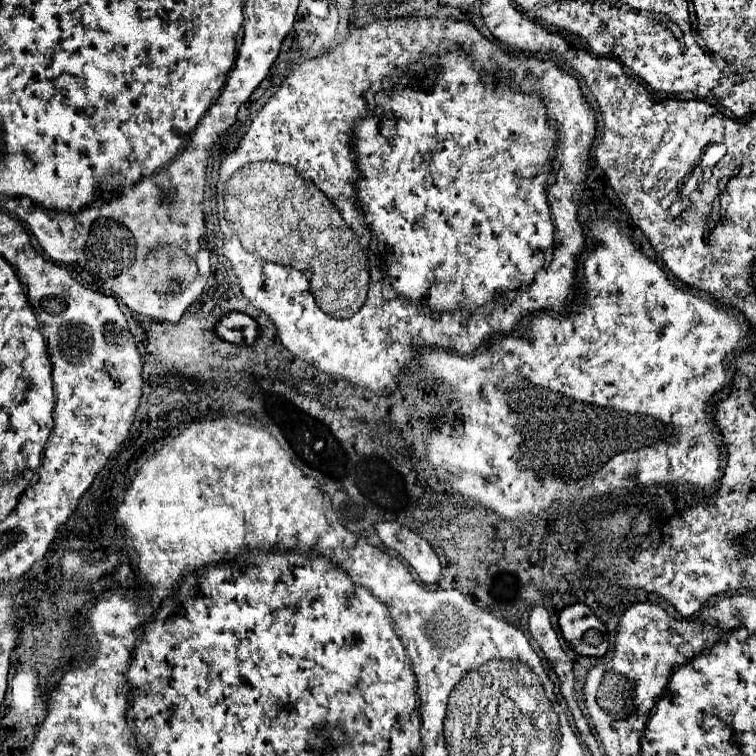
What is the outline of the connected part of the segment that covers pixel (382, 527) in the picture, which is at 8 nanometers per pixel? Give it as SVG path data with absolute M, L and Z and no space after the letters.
M397 521L377 523L375 531L379 539L385 543L385 547L397 551L415 569L415 573L421 577L423 583L427 585L437 583L437 579L441 577L439 557L423 537L399 525Z

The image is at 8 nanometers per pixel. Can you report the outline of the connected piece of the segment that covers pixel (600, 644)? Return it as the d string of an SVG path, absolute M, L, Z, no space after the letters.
M575 603L565 607L559 613L559 629L563 633L563 639L579 655L603 657L607 653L607 629L587 605Z

